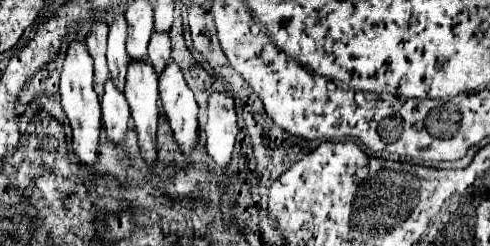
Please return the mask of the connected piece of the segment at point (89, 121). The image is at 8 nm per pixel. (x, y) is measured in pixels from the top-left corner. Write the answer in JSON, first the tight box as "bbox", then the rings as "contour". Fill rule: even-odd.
{"bbox":[60,41,102,161],"contour":[[[78,41],[70,43],[66,53],[66,63],[60,75],[60,103],[66,117],[70,119],[74,153],[82,161],[98,161],[98,145],[100,145],[100,131],[102,131],[102,111],[100,111],[98,95],[92,89],[92,81],[94,81],[94,67],[86,45]]]}

